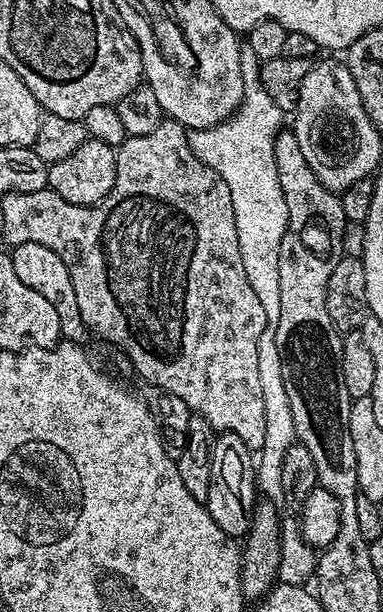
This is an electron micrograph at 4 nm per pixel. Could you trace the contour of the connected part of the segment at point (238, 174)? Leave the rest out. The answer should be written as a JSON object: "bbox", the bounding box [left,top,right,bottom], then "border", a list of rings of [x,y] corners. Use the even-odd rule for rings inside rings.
{"bbox":[190,49,294,504],"border":[[[243,49],[242,71],[246,81],[246,94],[238,106],[238,111],[227,122],[216,124],[207,130],[191,130],[190,147],[192,152],[208,168],[212,168],[220,176],[224,176],[224,184],[228,184],[228,192],[232,192],[232,212],[236,212],[236,236],[240,240],[240,260],[244,260],[244,272],[248,272],[248,284],[252,284],[252,292],[260,299],[266,317],[266,330],[260,332],[260,348],[256,369],[260,372],[260,389],[264,391],[264,444],[256,458],[256,486],[262,490],[269,501],[278,504],[283,501],[280,484],[280,468],[284,456],[294,445],[294,424],[292,408],[288,408],[288,392],[284,392],[284,372],[280,364],[280,348],[276,344],[276,328],[280,324],[280,242],[284,240],[284,232],[288,228],[288,204],[284,200],[284,192],[280,192],[280,176],[276,176],[276,140],[284,129],[284,112],[268,96],[260,82],[260,63],[250,49]]]}

